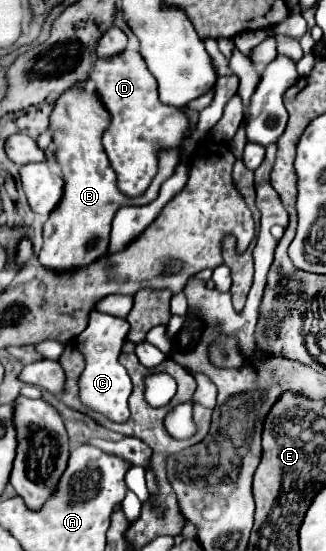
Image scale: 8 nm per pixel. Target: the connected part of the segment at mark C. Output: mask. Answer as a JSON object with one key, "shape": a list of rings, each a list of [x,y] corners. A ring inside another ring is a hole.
{"shape":[[[91,311],[89,313],[89,325],[87,329],[75,339],[75,347],[81,349],[85,355],[85,371],[79,377],[79,389],[81,389],[81,399],[87,407],[91,407],[97,413],[103,413],[111,421],[123,423],[129,417],[127,409],[127,399],[131,395],[131,379],[125,371],[125,367],[117,361],[121,347],[125,343],[129,331],[129,323],[125,319],[115,319],[113,315]]]}

